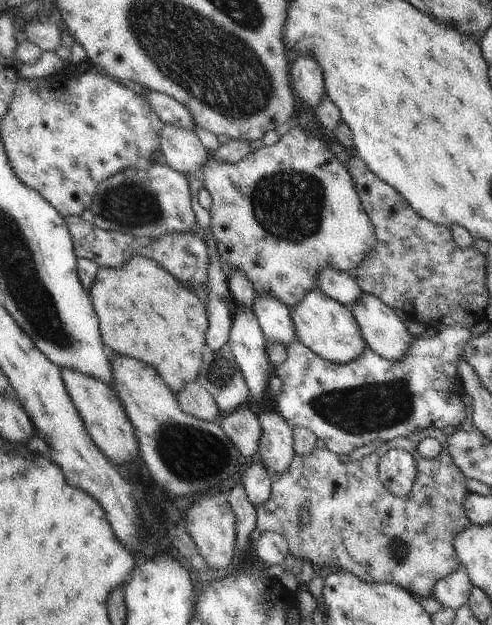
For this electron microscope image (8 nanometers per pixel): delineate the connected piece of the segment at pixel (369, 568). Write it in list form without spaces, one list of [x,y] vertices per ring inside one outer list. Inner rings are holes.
[[[425,429],[420,431],[415,431],[410,436],[399,437],[398,439],[393,439],[388,443],[383,443],[380,448],[377,448],[373,453],[364,456],[358,461],[349,461],[348,463],[343,463],[339,460],[339,455],[335,454],[329,449],[315,449],[308,455],[295,455],[292,461],[289,463],[289,468],[284,473],[274,474],[272,477],[272,489],[270,497],[262,504],[256,508],[256,534],[268,533],[269,531],[274,533],[279,533],[282,537],[285,537],[289,547],[289,553],[294,554],[297,558],[302,558],[303,560],[310,561],[313,563],[315,568],[323,566],[329,566],[329,568],[337,568],[338,570],[347,571],[354,574],[357,578],[364,580],[368,583],[393,583],[397,586],[402,586],[405,590],[408,590],[411,594],[415,596],[420,596],[421,598],[432,597],[434,586],[436,582],[439,582],[442,578],[449,576],[453,571],[456,571],[461,567],[460,560],[458,559],[456,550],[453,546],[454,536],[459,534],[467,525],[471,524],[469,517],[465,514],[465,509],[463,508],[463,503],[467,498],[467,493],[469,491],[465,487],[465,475],[457,468],[457,465],[453,462],[451,455],[448,451],[448,437],[449,433],[441,429]],[[427,437],[437,438],[442,445],[441,453],[435,459],[426,459],[421,457],[419,451],[417,451],[417,445],[421,440]],[[391,449],[401,449],[407,451],[414,455],[416,462],[416,479],[413,483],[413,488],[409,494],[405,496],[398,497],[395,496],[379,478],[379,465],[381,459],[389,452]],[[302,507],[306,507],[308,510],[308,521],[304,523],[300,519],[300,511]]]

